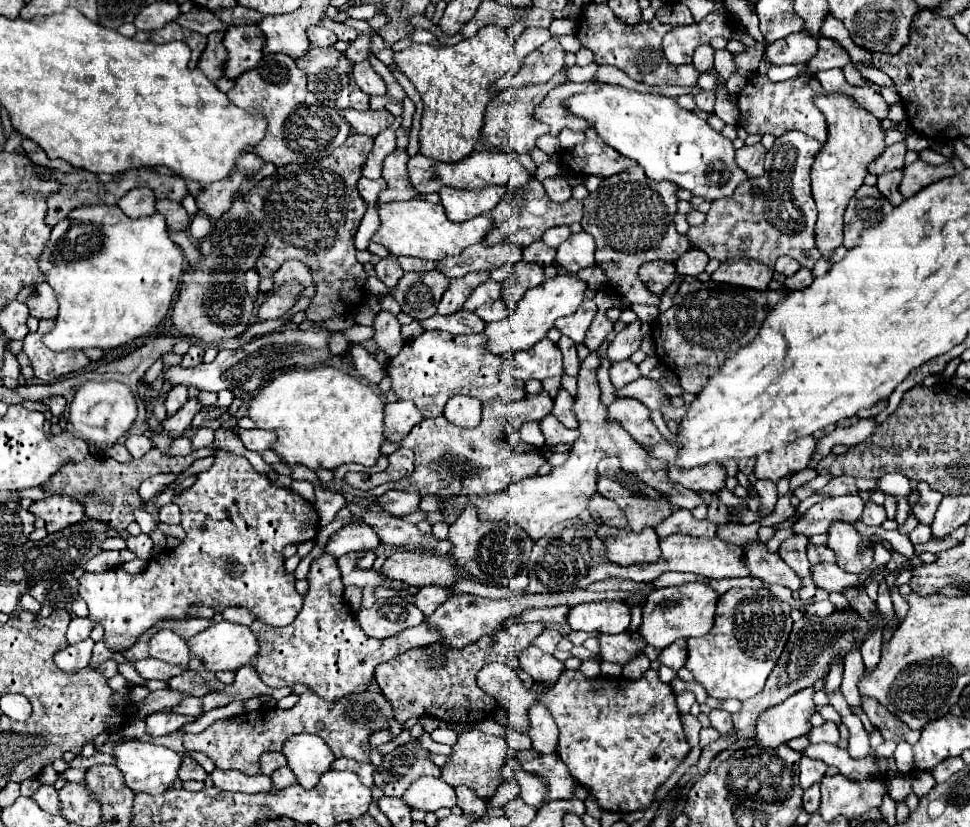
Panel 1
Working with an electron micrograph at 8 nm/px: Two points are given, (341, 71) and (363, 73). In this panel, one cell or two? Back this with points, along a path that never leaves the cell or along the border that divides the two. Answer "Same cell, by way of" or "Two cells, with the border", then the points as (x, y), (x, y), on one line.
Two cells, with the border (353, 65), (352, 77), (355, 79), (356, 85), (368, 97), (370, 97)

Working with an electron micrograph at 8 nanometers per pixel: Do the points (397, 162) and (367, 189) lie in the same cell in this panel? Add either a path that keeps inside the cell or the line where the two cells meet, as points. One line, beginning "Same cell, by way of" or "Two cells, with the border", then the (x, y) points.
Two cells, with the border (377, 203), (379, 194), (383, 190), (385, 190), (385, 188), (387, 188), (387, 182), (385, 182), (385, 179), (382, 177)

